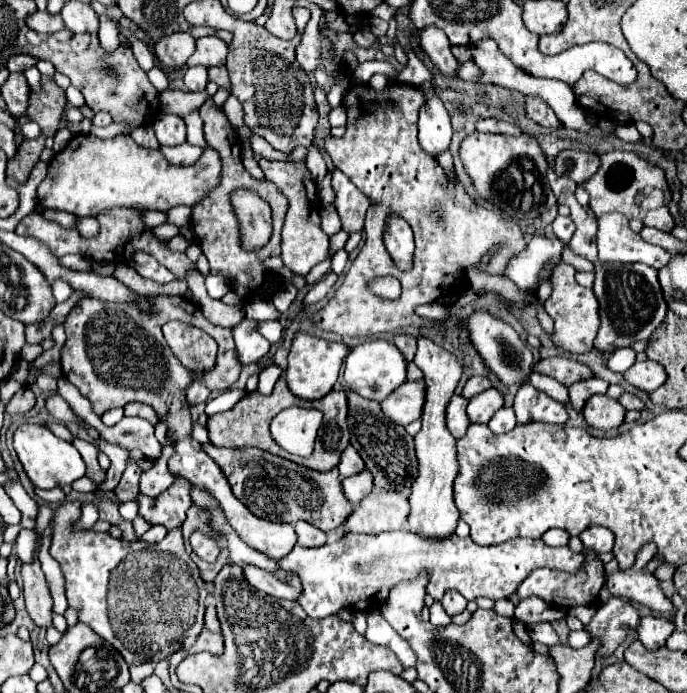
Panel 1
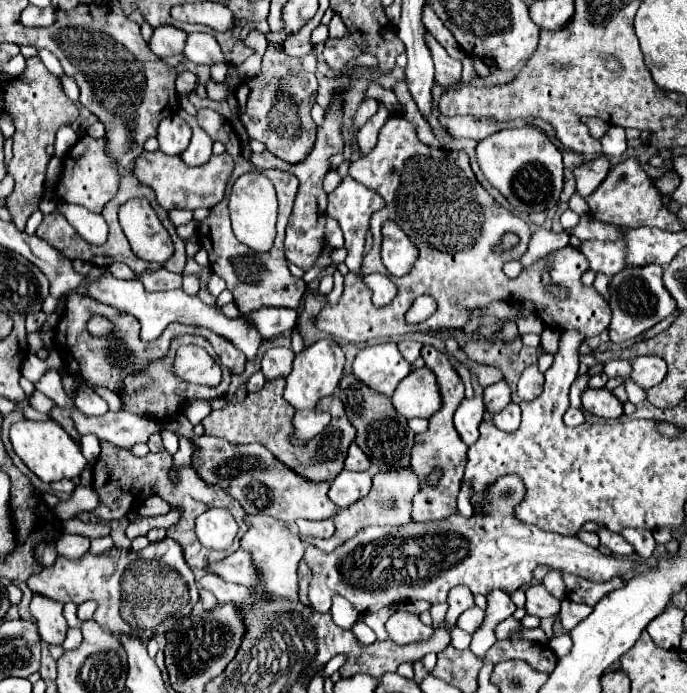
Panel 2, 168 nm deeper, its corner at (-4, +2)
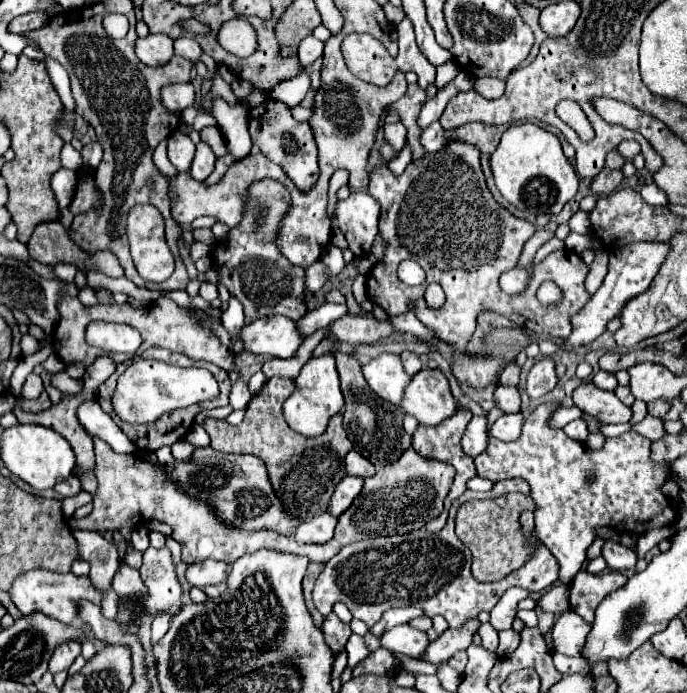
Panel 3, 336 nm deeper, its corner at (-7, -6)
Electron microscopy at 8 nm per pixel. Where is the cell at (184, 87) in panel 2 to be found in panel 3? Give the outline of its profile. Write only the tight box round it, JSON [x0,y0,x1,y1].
[161,83,195,111]

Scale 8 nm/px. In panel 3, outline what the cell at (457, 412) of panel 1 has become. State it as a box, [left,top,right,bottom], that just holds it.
[463,417,487,457]

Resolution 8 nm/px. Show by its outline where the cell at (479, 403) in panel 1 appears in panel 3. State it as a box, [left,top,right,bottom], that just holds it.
[495,385,521,413]

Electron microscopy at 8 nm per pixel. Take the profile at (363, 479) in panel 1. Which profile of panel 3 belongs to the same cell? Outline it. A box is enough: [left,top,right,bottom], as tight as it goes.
[329,475,363,517]

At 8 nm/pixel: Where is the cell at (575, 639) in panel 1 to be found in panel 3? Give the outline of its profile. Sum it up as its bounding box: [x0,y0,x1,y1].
[553,653,591,673]

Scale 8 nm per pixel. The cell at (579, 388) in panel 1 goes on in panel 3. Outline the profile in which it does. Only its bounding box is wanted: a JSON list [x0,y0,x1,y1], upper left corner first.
[593,371,617,391]

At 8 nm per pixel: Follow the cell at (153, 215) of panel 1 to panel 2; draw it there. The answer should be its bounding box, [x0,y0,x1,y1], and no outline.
[168,209,192,227]

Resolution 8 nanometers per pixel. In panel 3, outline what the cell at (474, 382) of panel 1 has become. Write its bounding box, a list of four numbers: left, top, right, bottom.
[499,363,521,385]

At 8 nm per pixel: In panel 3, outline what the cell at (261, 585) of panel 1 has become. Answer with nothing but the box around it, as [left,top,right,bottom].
[185,561,225,587]

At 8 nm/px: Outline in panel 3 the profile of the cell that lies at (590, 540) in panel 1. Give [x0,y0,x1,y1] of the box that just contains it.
[603,541,637,571]

